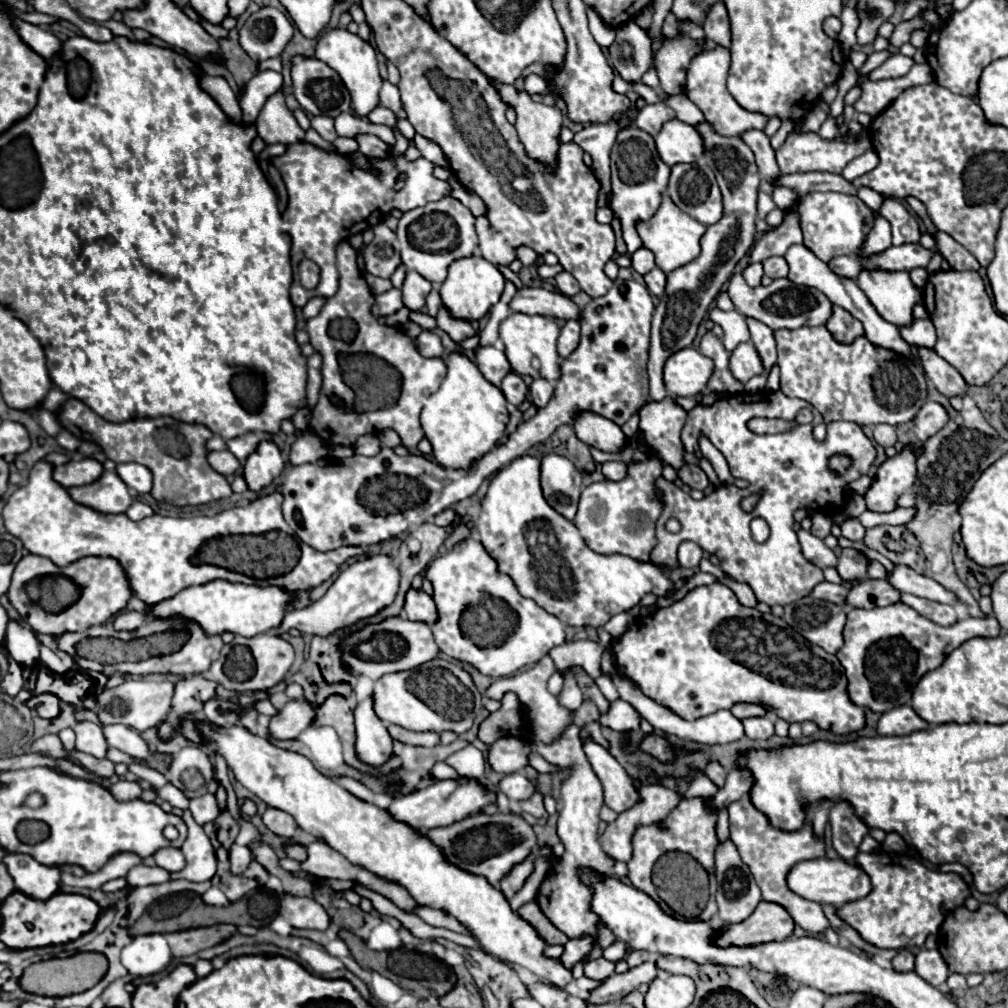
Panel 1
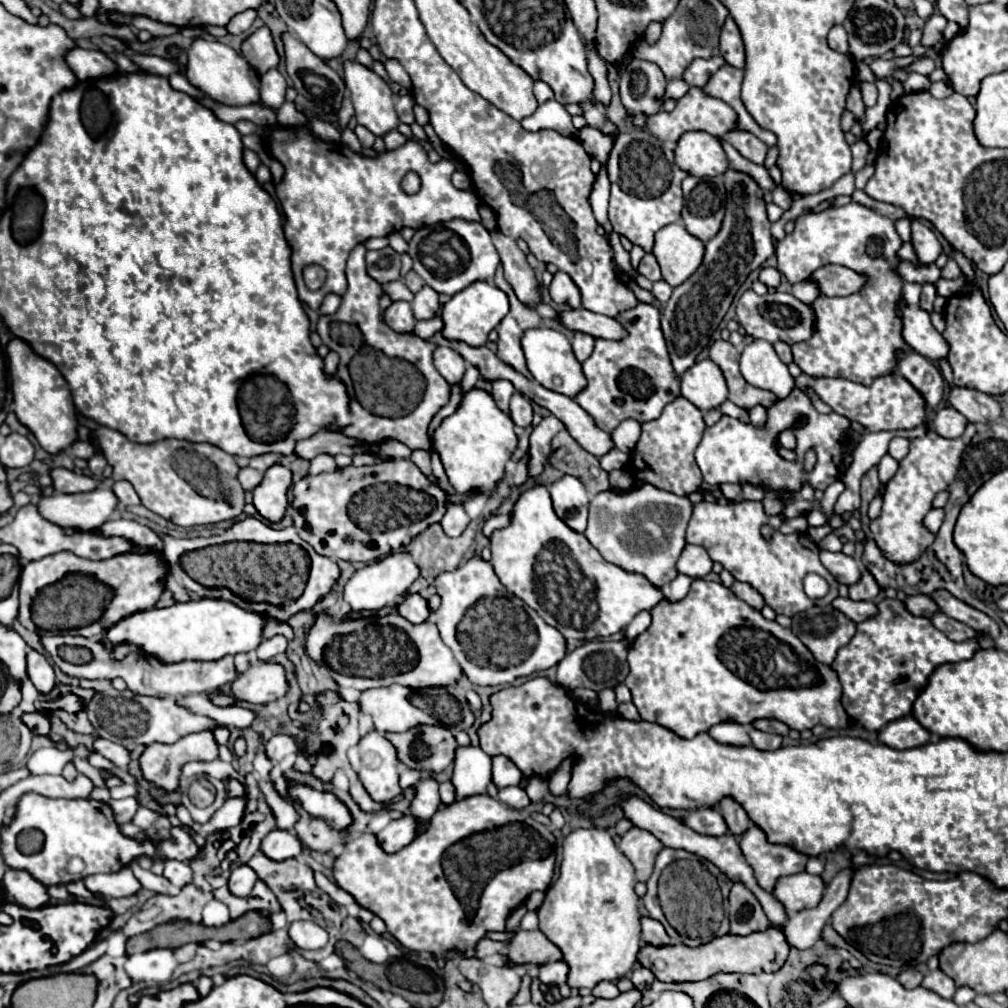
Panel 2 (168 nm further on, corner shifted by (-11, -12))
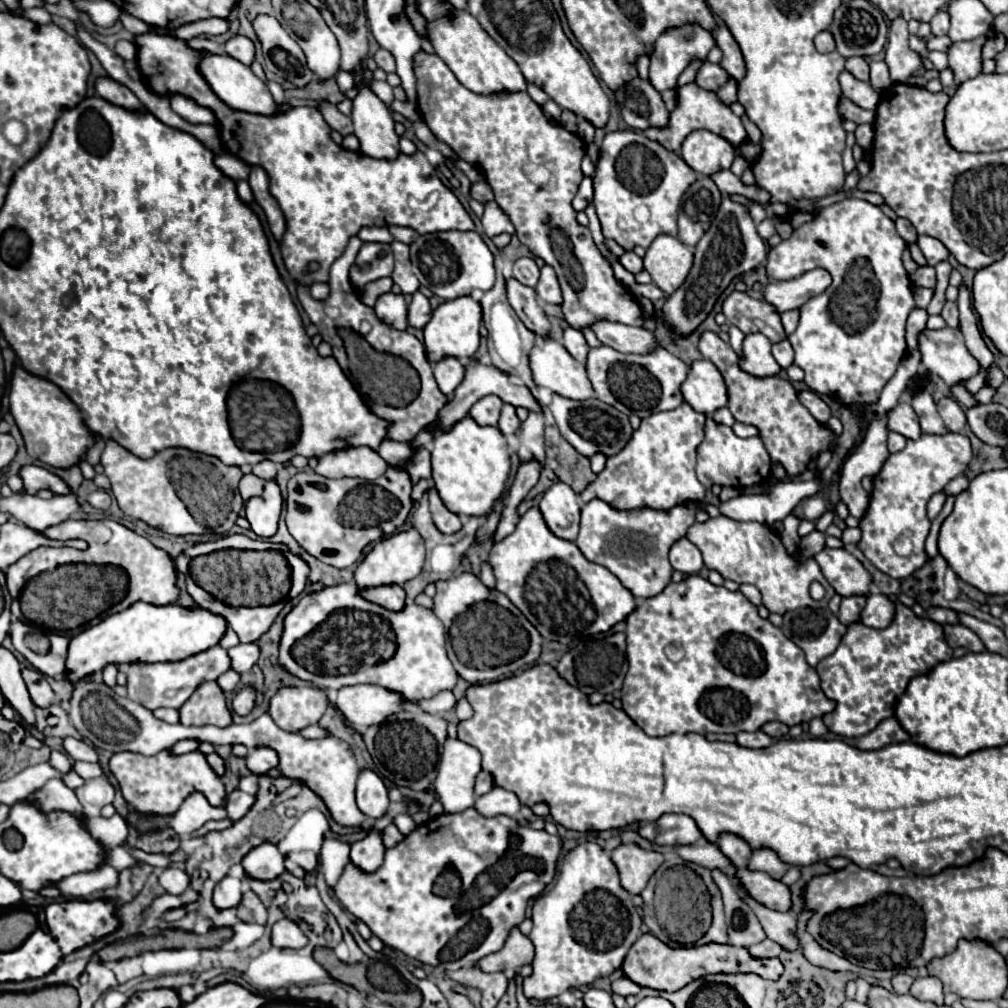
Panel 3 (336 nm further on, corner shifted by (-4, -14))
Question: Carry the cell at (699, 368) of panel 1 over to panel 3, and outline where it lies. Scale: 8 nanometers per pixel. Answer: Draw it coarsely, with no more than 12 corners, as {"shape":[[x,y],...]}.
{"shape":[[710,360],[690,366],[684,402],[712,414],[728,402],[724,378]]}

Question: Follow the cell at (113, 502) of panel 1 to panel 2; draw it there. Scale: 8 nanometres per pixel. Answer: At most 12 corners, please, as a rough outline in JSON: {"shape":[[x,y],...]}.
{"shape":[[111,490],[51,494],[39,514],[61,526],[95,530],[115,510]]}

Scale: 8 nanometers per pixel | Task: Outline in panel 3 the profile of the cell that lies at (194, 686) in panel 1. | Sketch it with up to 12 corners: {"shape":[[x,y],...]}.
{"shape":[[198,750],[118,752],[110,770],[126,802],[174,814],[192,790],[212,806],[222,780]]}

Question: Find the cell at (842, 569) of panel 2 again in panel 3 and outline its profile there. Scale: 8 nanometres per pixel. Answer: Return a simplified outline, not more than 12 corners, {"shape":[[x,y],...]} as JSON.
{"shape":[[848,550],[814,556],[840,596],[870,592],[870,574]]}

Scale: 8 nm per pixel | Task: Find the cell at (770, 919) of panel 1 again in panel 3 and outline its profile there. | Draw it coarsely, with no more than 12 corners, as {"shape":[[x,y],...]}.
{"shape":[[654,934],[630,948],[624,974],[676,992],[708,974],[778,980],[778,958],[708,944],[672,950]]}

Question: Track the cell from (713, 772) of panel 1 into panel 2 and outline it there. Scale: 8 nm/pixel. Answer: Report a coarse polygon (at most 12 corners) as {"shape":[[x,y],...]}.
{"shape":[[731,798],[719,802],[721,816],[731,834],[741,836],[751,820]]}

